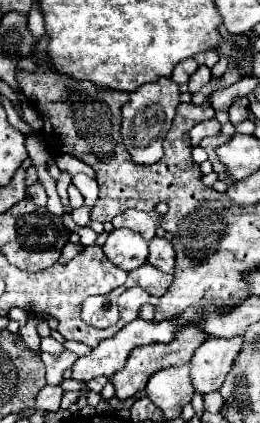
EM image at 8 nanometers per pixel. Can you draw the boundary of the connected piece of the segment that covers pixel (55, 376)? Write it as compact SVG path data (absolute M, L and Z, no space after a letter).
M64 351L60 355L50 355L50 353L42 353L40 355L44 365L46 365L46 381L50 385L60 385L62 383L62 375L66 369L70 369L74 365L74 361L78 359L78 355L70 353L70 351Z

